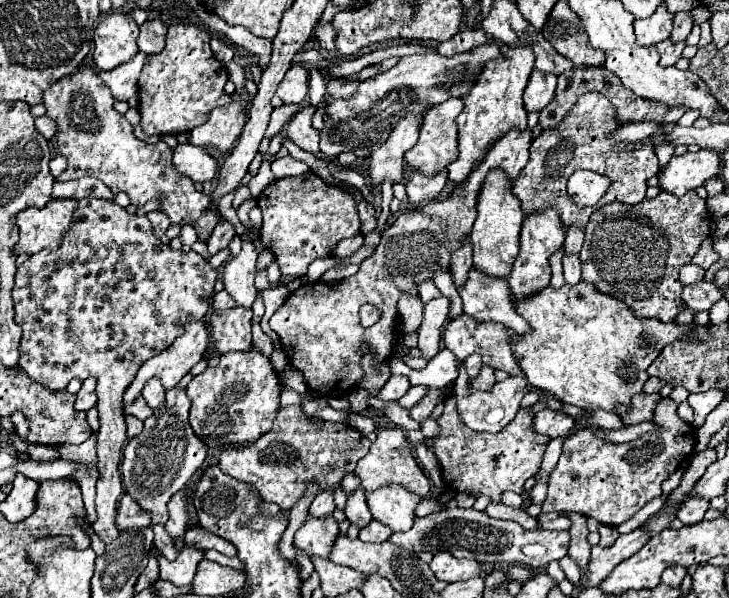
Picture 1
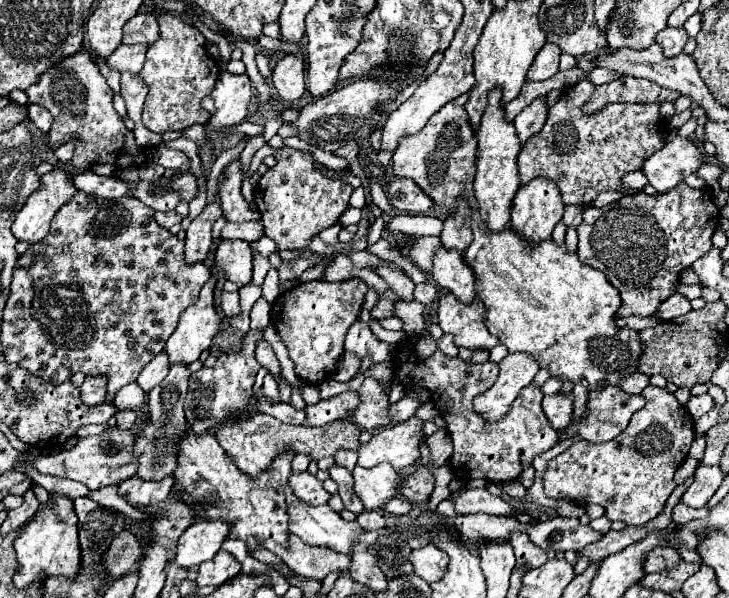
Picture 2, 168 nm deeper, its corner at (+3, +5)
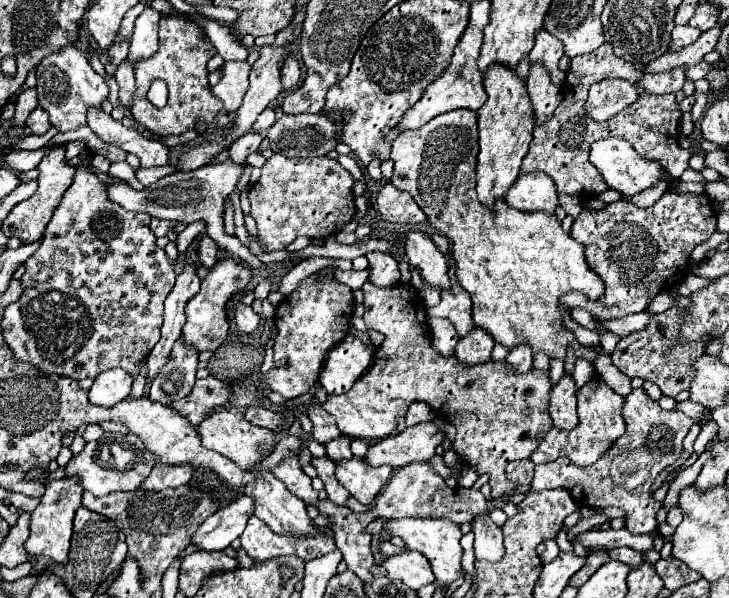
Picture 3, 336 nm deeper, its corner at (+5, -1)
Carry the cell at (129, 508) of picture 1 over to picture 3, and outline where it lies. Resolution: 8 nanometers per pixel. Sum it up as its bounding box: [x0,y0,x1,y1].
[141,466,195,490]

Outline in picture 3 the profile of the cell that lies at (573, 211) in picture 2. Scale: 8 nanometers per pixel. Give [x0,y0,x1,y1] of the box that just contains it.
[559,194,583,218]

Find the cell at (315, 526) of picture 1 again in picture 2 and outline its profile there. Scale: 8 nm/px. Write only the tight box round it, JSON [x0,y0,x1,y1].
[289,472,331,506]

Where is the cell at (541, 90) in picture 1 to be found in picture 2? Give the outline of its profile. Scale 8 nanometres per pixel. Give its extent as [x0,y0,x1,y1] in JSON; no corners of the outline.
[527,42,561,82]

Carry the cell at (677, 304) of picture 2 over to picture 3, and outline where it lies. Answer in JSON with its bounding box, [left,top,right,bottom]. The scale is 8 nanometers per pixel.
[601,312,649,338]

